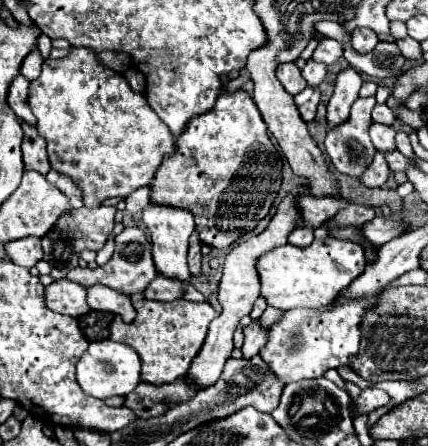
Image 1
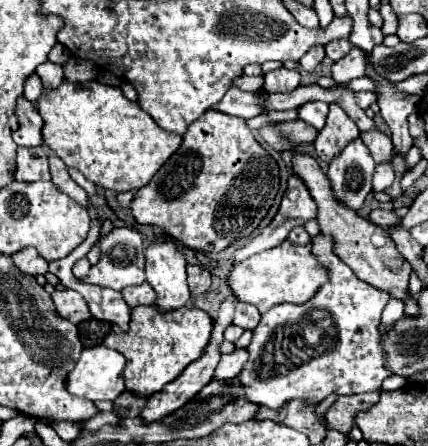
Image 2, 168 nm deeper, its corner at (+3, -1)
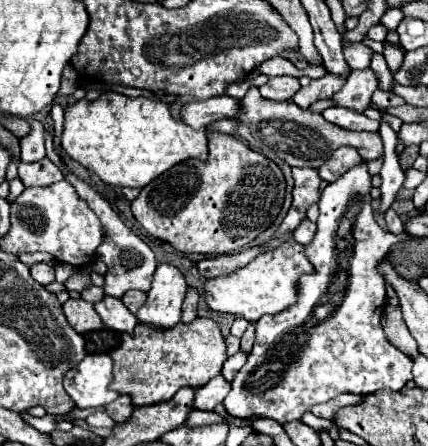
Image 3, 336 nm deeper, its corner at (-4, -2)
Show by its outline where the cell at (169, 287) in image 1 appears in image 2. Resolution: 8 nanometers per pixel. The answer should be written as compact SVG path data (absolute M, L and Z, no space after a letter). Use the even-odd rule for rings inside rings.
M146 282L144 284L138 284L138 286L128 286L122 290L122 296L126 300L126 304L130 308L136 308L136 306L150 306L154 304L156 300L156 292L152 290L152 286L148 286Z

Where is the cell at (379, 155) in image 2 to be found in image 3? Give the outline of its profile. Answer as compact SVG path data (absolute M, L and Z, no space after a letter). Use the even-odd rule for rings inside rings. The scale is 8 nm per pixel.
M251 87L247 95L241 99L241 103L243 103L243 113L239 111L239 115L235 115L235 121L239 123L235 129L235 137L259 153L263 153L265 145L265 149L271 149L279 159L283 159L291 167L319 169L327 161L327 157L341 145L355 147L363 157L363 161L373 161L383 155L383 143L379 133L339 129L333 123L327 123L321 113L309 109L303 111L293 101L263 99L257 87Z

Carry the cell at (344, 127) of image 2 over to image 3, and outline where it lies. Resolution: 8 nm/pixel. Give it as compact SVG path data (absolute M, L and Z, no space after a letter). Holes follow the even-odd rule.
M339 147L321 167L319 167L319 175L323 181L331 183L333 179L339 179L339 175L347 173L351 167L355 167L361 159L361 155L353 149L353 147Z

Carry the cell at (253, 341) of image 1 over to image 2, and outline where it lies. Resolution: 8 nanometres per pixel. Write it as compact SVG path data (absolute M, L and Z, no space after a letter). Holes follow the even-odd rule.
M236 348L232 354L226 354L220 360L214 378L216 380L232 380L244 368L244 362L248 362L248 350L246 348Z

